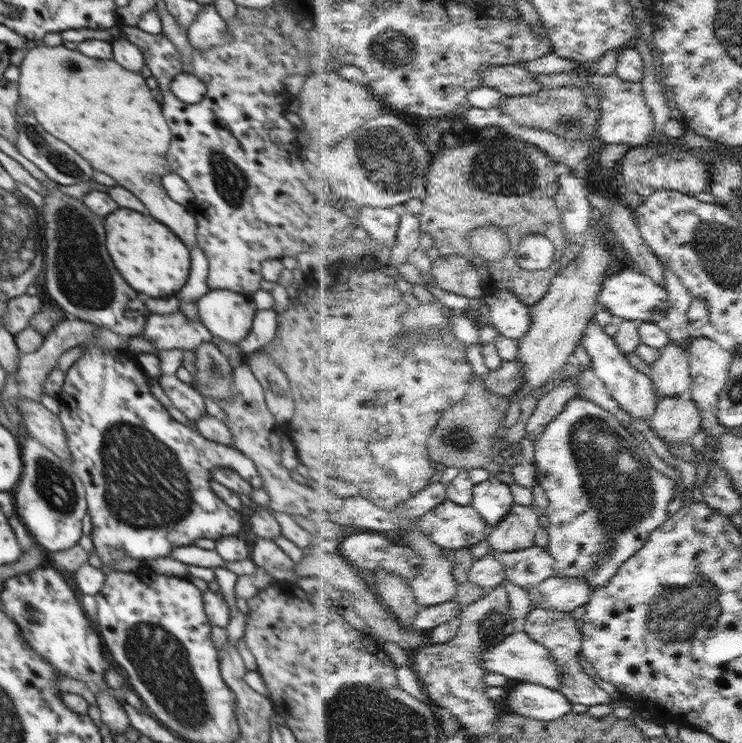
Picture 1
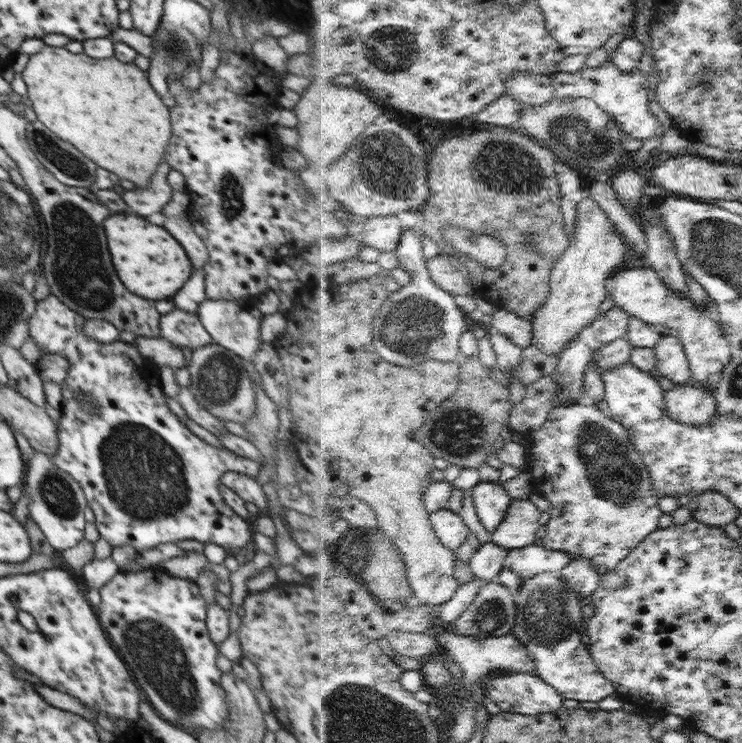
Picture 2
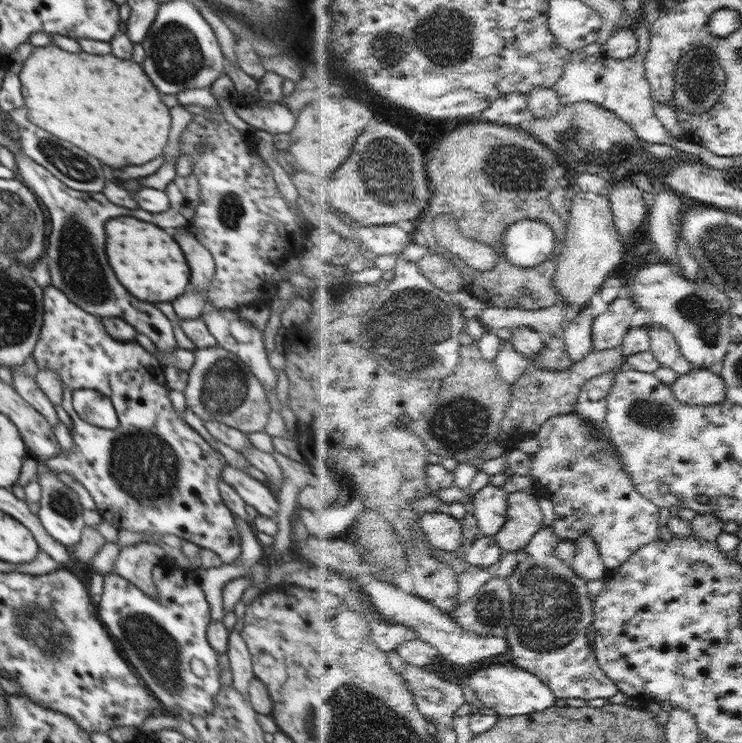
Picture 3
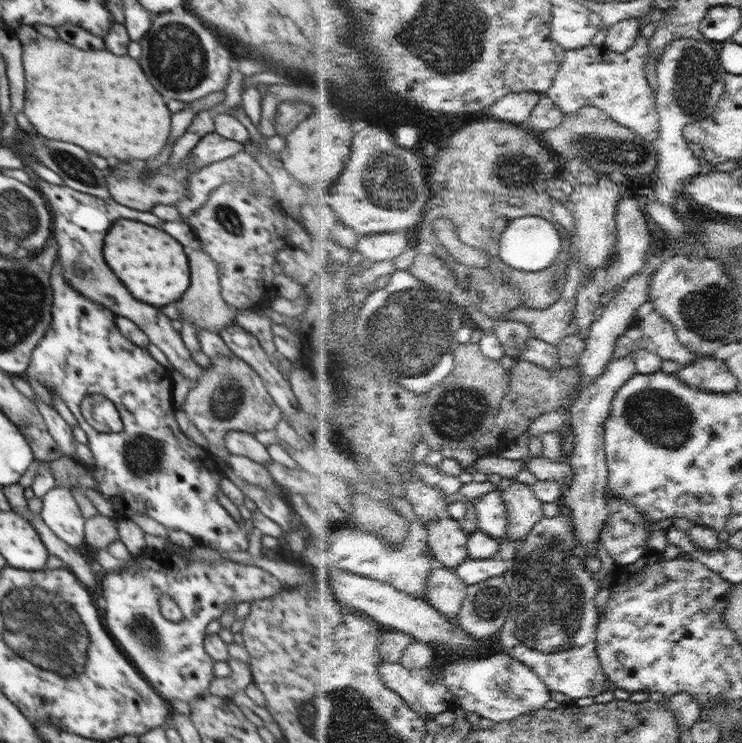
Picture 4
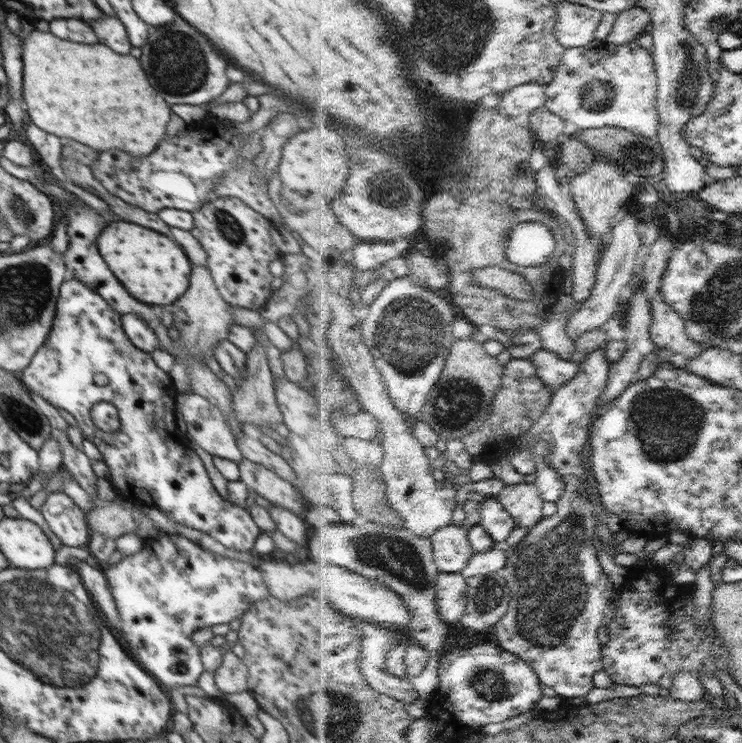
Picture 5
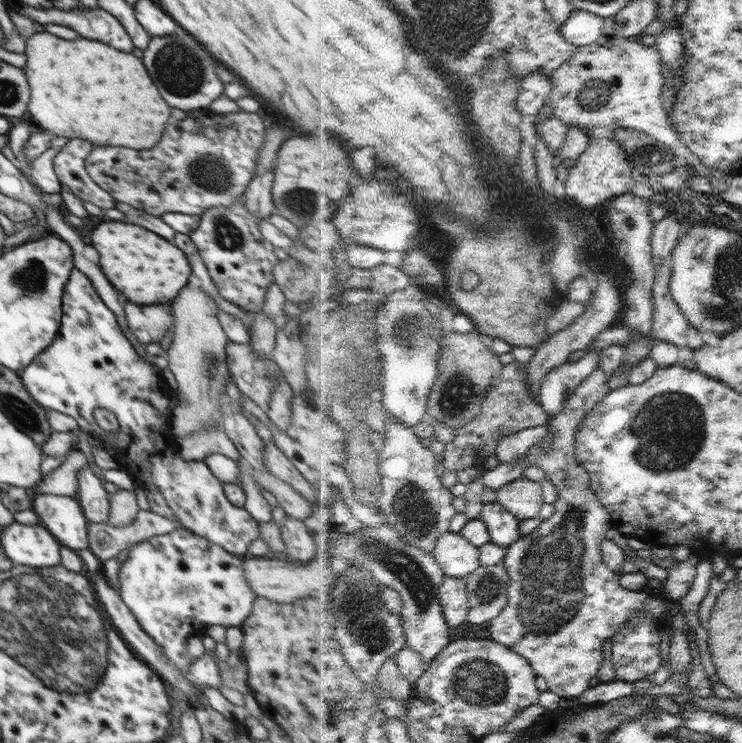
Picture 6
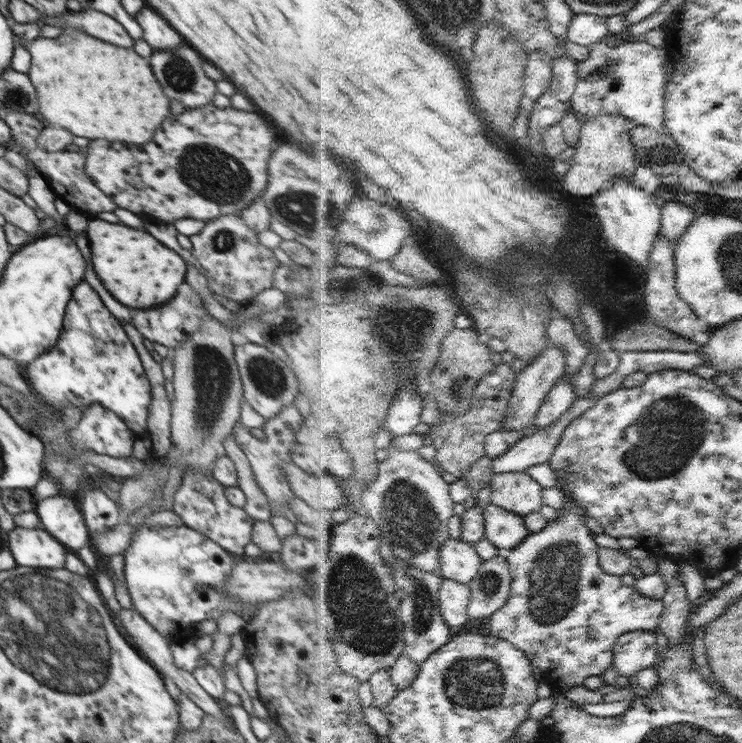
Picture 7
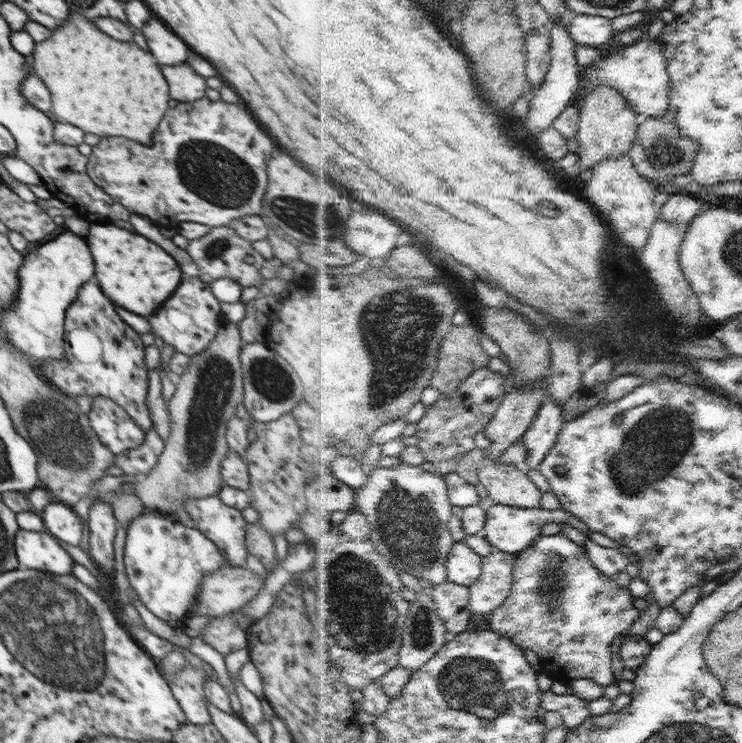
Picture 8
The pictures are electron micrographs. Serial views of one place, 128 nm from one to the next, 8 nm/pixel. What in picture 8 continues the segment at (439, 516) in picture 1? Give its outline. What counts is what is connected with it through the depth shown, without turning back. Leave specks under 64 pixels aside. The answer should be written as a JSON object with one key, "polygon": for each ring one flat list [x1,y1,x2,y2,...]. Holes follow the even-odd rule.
{"polygon":[[457,541,448,561,452,582,469,587,474,586,483,575,483,566,483,556,476,552,471,544,467,541]]}

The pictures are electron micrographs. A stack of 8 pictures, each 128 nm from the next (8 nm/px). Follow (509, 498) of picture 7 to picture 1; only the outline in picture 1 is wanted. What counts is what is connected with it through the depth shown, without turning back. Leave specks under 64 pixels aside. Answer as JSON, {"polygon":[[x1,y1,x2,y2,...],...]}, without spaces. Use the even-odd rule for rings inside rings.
{"polygon":[[514,504,507,518,490,531,487,539,491,550,505,554,534,547,540,530,540,516,535,507]]}

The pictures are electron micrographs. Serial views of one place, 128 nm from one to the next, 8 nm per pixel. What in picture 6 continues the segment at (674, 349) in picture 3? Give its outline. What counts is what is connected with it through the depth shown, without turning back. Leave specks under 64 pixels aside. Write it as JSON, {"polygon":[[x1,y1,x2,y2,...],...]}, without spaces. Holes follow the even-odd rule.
{"polygon":[[661,264,654,289,655,324,653,336,659,341,667,341,680,348,693,348,696,352,706,346,704,334,692,326,692,321,684,312,671,291,673,268]]}

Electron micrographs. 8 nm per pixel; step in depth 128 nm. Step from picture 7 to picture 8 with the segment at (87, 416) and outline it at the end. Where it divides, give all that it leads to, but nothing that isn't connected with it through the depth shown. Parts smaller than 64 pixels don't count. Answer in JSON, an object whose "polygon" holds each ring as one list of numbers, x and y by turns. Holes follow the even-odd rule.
{"polygon":[[94,398,87,416,93,434,115,455,139,447,146,440,146,432,110,398]]}

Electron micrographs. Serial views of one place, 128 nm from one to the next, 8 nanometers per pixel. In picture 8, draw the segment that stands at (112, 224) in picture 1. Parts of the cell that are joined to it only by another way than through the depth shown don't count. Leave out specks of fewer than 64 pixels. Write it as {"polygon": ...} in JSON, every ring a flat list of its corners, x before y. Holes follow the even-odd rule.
{"polygon":[[90,226,86,236,90,252,96,262,96,278,100,280,102,292,118,306,140,314,150,316,156,308,170,298,182,280,182,272,172,256,168,256,160,246,150,242,144,236,132,236,132,232,118,226]]}

